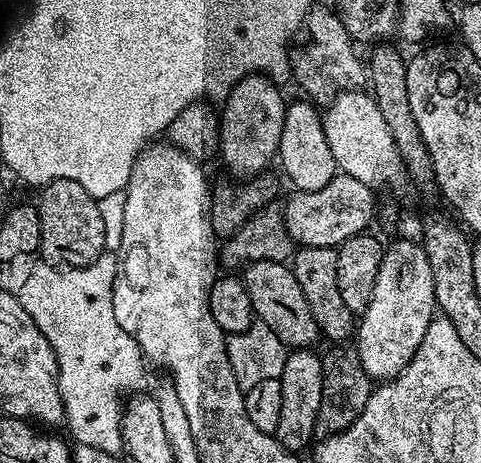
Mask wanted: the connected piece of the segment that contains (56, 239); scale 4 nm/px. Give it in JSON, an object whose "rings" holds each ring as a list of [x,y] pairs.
{"rings":[[[59,179],[50,181],[48,185],[40,190],[41,201],[36,202],[37,214],[39,215],[39,227],[41,228],[40,256],[45,256],[46,262],[57,267],[89,267],[93,261],[105,249],[105,217],[101,214],[98,198],[93,197],[79,183]]]}

